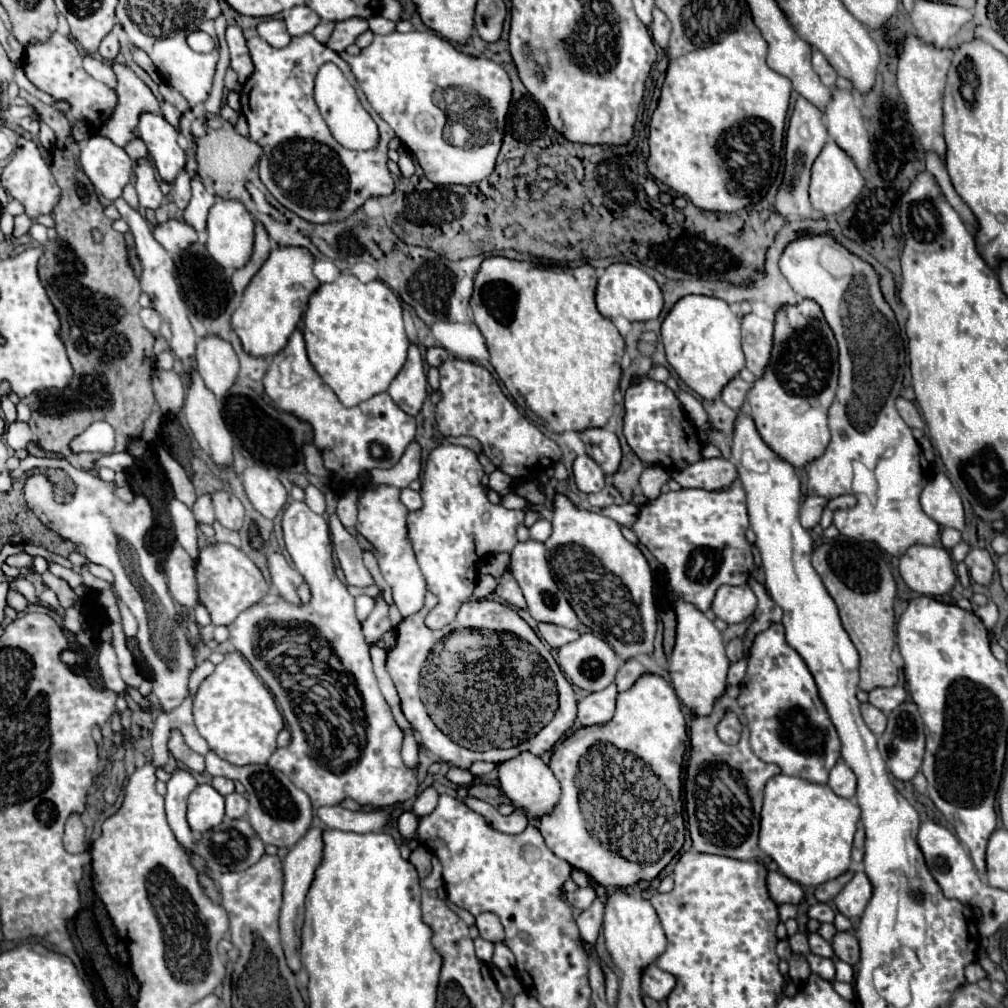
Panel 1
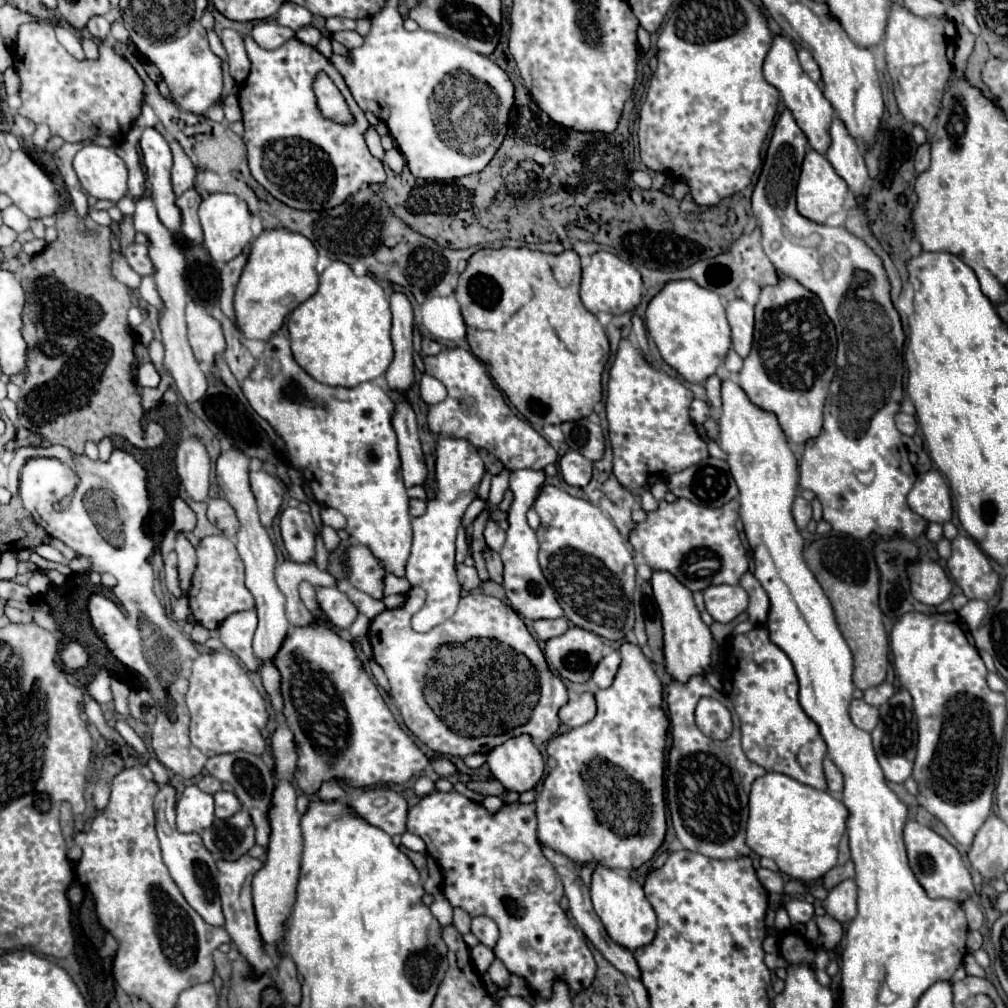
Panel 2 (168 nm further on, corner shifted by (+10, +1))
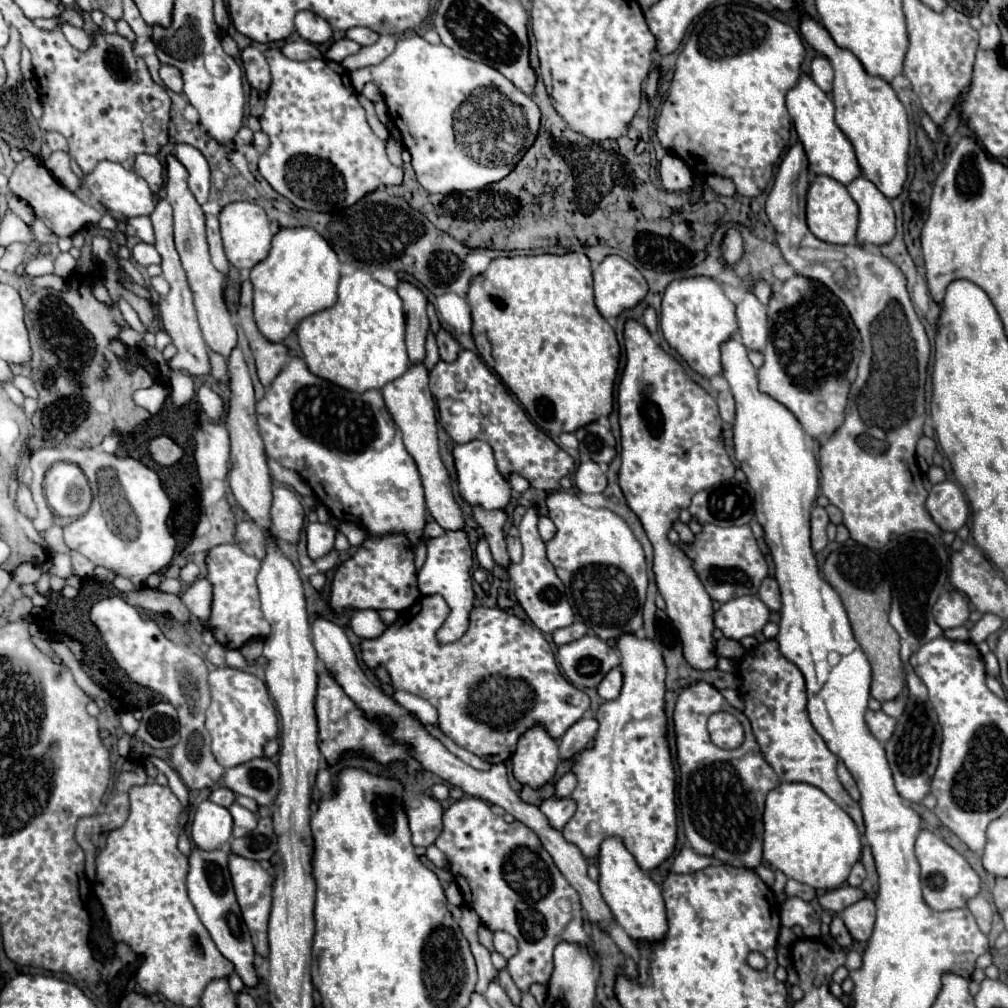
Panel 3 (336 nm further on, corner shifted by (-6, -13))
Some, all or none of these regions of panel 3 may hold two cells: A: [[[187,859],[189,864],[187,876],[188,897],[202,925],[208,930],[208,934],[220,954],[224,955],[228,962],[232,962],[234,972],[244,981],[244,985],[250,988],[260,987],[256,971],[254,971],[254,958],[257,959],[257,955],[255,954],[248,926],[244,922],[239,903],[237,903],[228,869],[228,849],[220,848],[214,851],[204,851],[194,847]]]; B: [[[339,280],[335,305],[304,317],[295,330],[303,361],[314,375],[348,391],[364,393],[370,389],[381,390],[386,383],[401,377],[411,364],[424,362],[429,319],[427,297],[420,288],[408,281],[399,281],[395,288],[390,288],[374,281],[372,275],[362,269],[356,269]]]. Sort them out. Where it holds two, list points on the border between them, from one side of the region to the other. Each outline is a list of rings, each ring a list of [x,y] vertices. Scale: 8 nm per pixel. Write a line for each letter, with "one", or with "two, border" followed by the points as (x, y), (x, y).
A: one
B: two, border (395, 288), (397, 295), (402, 301), (405, 316), (404, 341), (406, 353), (411, 363)

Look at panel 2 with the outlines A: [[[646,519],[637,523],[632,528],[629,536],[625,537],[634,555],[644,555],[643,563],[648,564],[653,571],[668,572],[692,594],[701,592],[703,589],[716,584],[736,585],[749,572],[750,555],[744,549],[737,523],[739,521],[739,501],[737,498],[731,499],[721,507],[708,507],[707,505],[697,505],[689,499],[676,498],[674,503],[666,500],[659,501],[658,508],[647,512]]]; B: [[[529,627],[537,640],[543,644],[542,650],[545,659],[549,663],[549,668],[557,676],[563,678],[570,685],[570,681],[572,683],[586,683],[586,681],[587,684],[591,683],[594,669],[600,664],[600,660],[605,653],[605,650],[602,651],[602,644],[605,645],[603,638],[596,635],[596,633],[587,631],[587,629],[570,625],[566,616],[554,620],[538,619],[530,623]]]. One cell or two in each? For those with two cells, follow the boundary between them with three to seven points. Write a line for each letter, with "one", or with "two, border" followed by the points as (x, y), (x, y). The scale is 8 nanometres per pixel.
A: one
B: two, border (570, 625), (562, 634), (548, 638), (542, 643)

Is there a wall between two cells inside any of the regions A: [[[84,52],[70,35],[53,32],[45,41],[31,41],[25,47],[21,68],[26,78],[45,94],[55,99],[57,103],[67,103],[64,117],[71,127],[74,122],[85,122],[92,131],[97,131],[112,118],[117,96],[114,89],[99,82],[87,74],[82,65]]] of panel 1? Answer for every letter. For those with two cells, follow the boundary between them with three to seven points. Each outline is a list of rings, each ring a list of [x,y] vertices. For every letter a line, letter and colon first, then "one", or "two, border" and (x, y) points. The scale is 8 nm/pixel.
A: one

